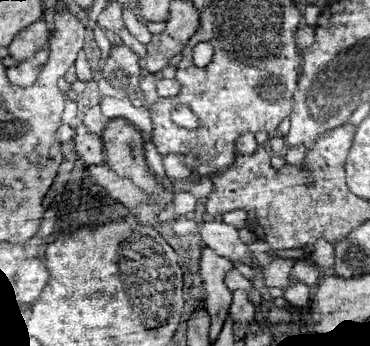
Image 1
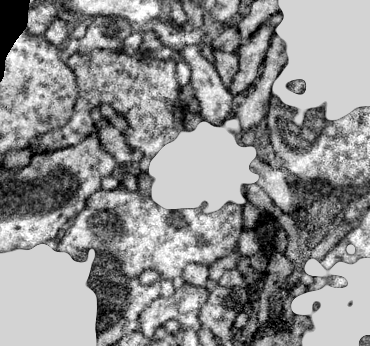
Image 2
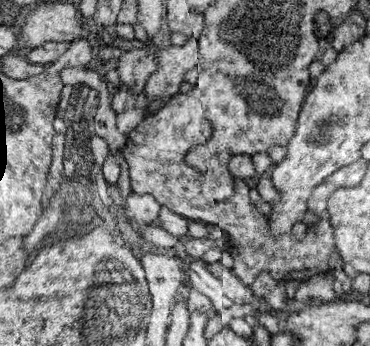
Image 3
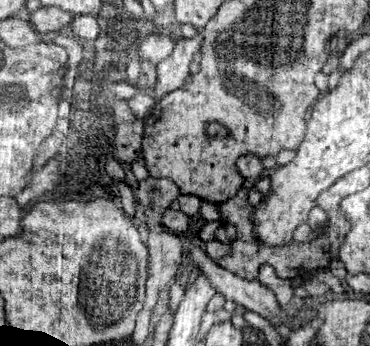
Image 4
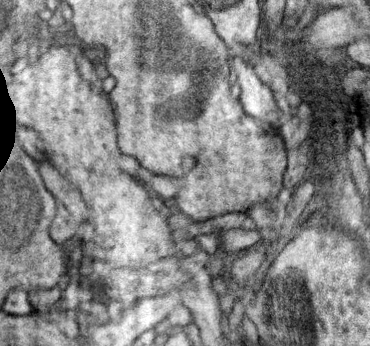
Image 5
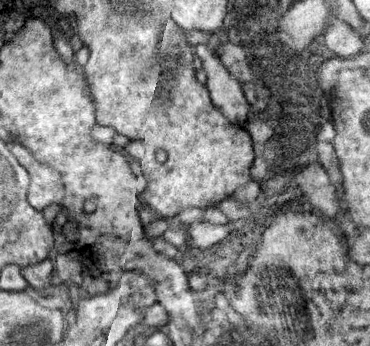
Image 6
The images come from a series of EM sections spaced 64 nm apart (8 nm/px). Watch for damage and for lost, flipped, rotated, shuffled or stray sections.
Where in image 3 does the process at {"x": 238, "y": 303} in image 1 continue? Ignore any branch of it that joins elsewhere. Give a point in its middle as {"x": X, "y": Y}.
{"x": 214, "y": 326}

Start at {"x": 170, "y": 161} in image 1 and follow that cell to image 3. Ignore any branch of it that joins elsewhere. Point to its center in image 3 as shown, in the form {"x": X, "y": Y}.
{"x": 142, "y": 208}

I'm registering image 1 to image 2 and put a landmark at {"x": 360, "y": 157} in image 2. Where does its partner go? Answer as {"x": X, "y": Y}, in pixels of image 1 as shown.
{"x": 71, "y": 263}

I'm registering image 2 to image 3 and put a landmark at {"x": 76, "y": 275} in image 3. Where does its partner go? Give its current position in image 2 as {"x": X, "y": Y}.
{"x": 328, "y": 149}

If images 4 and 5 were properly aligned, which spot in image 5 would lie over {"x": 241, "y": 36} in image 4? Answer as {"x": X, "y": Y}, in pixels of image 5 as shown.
{"x": 189, "y": 54}

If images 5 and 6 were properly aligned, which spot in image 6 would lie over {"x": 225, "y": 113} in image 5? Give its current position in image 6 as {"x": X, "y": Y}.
{"x": 193, "y": 101}

